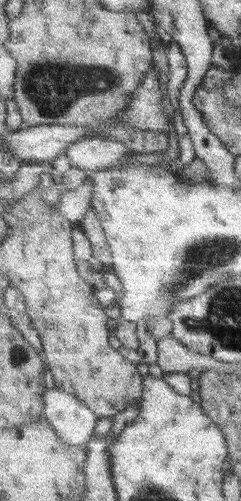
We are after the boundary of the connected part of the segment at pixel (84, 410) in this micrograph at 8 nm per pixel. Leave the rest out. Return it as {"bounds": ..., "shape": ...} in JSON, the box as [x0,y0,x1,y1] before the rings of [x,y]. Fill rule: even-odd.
{"bounds":[45,388,99,446],"shape":[[[59,388],[48,389],[46,391],[47,410],[45,411],[46,418],[57,429],[60,437],[73,446],[81,446],[89,444],[96,435],[96,425],[98,425],[99,416],[95,411],[88,407],[80,398],[72,395]]]}

